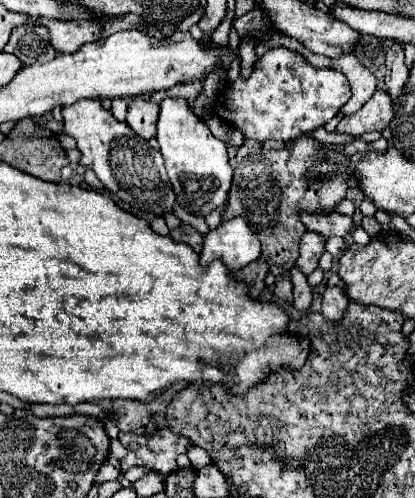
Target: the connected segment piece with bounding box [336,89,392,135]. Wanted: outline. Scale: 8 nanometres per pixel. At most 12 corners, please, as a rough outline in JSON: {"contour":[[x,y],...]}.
{"contour":[[376,93],[364,107],[344,115],[336,131],[362,135],[384,131],[392,97]]}

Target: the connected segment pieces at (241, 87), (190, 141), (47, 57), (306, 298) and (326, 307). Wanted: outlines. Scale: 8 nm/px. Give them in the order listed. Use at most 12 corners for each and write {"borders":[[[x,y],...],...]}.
{"borders":[[[266,51],[214,111],[256,141],[326,125],[348,79]],[[182,97],[156,139],[176,201],[206,217],[228,199],[226,143]],[[32,21],[12,29],[6,53],[24,65],[56,57],[48,29]],[[298,271],[294,283],[294,307],[308,309],[312,287]],[[326,287],[322,315],[340,321],[348,297],[340,287]]]}

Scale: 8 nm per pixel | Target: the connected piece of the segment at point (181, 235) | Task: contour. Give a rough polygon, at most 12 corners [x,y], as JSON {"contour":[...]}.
{"contour":[[178,225],[170,231],[174,241],[202,251],[202,235],[192,225]]}

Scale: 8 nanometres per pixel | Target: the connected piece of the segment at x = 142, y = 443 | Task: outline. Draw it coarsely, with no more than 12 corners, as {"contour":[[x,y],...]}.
{"contour":[[168,427],[152,434],[120,432],[128,449],[122,471],[134,465],[162,475],[190,445]]}

